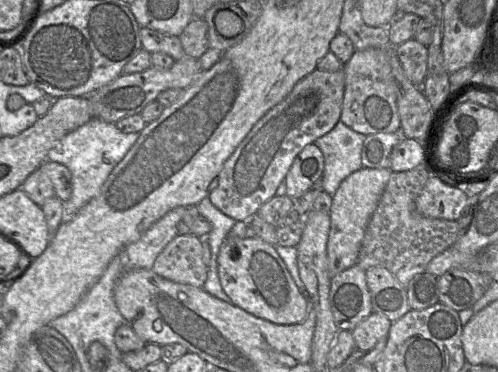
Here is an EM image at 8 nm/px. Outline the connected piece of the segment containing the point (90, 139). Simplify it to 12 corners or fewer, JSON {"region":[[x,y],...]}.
{"region":[[93,118],[48,152],[72,193],[63,221],[99,193],[140,133]]}

